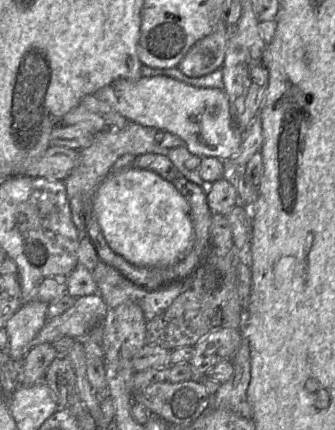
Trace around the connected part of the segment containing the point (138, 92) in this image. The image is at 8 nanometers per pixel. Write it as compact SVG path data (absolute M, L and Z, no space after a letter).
M157 75L151 77L142 76L137 81L117 79L100 88L93 95L99 100L108 103L130 122L179 136L185 142L189 152L200 158L216 157L221 160L227 160L240 152L243 133L240 133L233 123L229 99L222 89L196 87L169 76Z

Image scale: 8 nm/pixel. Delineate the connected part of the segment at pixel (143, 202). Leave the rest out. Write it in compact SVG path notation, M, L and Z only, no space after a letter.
M111 171L97 188L92 207L109 247L136 266L171 266L192 247L194 229L189 203L171 182L153 171Z

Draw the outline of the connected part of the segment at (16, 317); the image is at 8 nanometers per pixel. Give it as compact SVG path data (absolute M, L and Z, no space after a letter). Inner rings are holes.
M30 301L21 305L7 321L5 330L8 335L6 351L18 364L29 349L32 339L44 326L47 320L48 304L41 301Z

